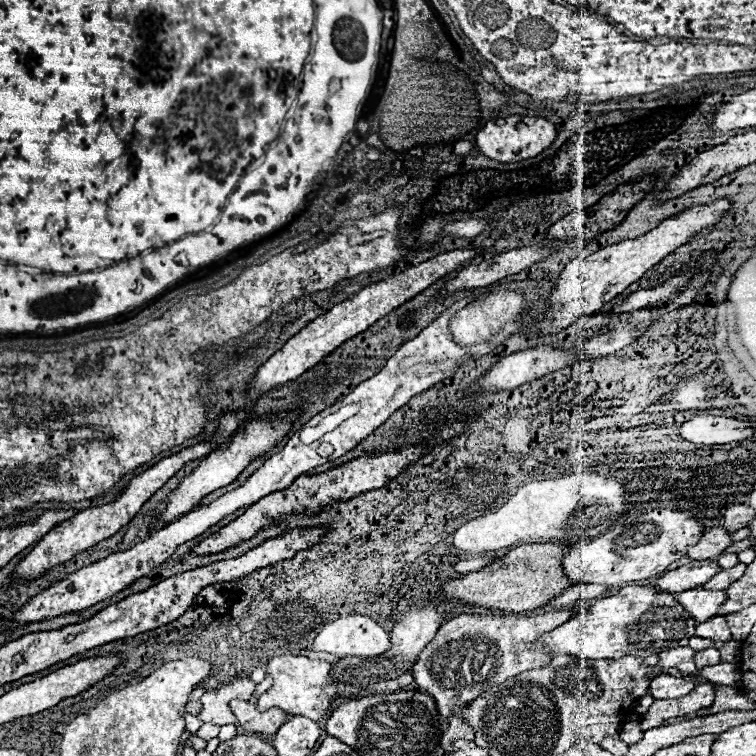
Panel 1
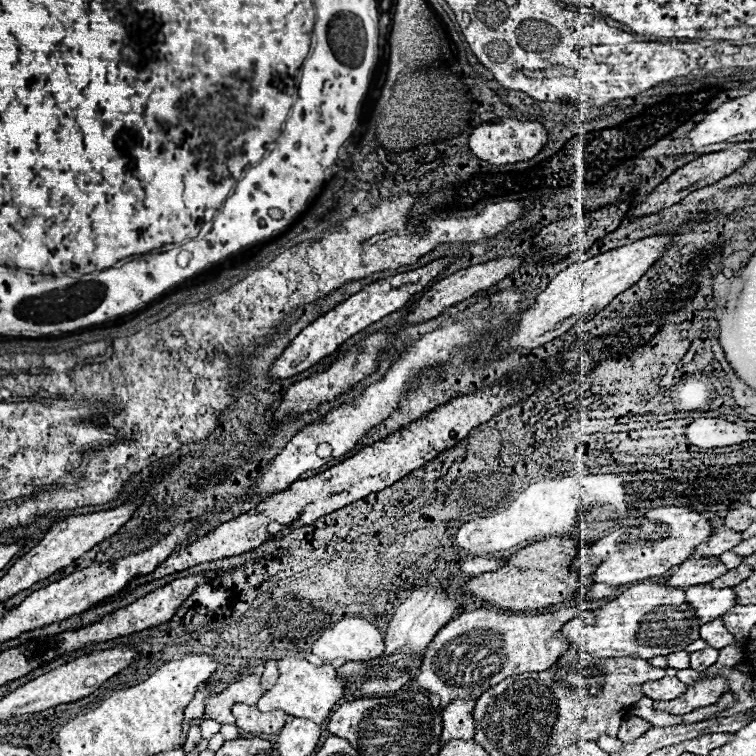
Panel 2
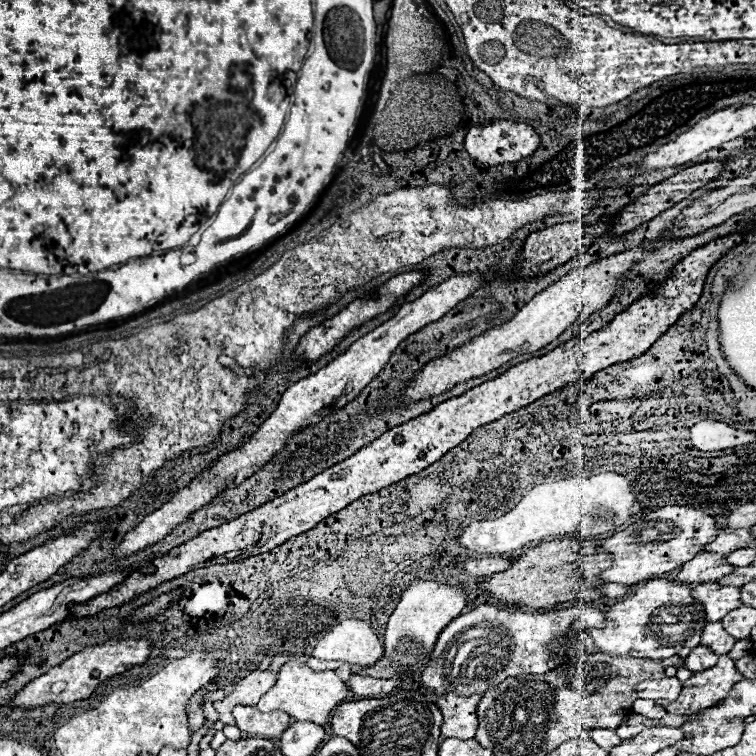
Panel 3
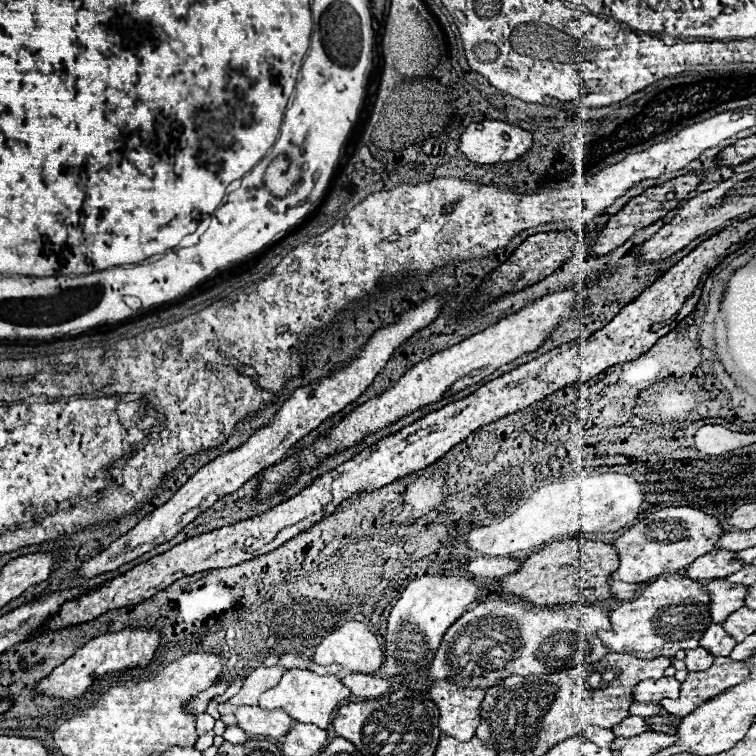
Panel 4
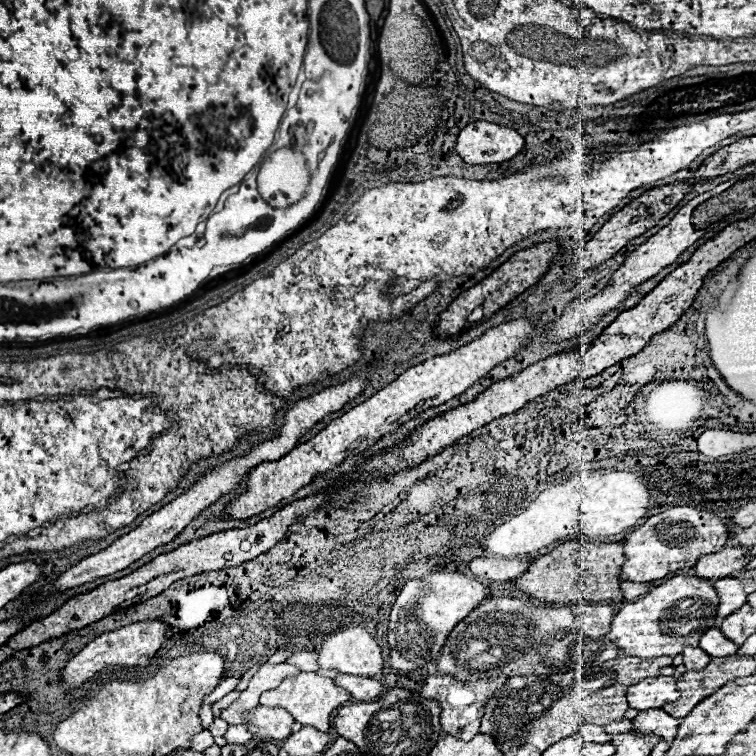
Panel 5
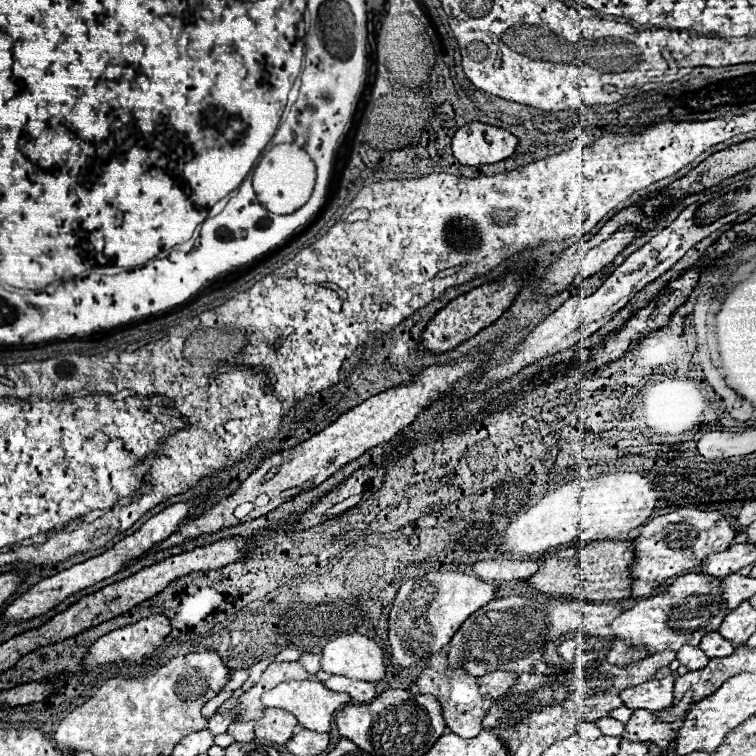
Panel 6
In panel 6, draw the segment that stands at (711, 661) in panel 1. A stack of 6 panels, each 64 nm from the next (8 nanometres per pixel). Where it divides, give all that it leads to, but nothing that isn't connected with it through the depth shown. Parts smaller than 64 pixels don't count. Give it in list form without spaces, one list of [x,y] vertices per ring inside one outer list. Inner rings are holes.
[[[682,646],[678,650],[678,660],[688,668],[688,670],[698,670],[708,664],[708,656],[698,648],[698,646]]]

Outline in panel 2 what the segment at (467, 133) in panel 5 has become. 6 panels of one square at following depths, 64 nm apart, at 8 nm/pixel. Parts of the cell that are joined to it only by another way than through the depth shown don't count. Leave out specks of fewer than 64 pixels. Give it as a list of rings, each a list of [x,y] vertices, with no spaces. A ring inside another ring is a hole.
[[[502,118],[498,122],[484,122],[480,124],[472,136],[470,136],[470,150],[480,158],[490,164],[512,164],[520,160],[530,160],[534,158],[544,144],[548,142],[548,130],[540,122],[522,122],[516,118]]]

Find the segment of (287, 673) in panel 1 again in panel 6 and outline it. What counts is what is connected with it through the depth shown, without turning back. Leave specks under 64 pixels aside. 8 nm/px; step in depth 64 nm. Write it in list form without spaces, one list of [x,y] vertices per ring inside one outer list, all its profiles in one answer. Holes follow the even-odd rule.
[[[312,676],[308,680],[288,680],[288,682],[278,684],[276,688],[272,688],[272,690],[268,690],[268,692],[262,694],[262,702],[264,702],[266,708],[282,708],[282,710],[288,710],[308,730],[330,732],[332,714],[336,710],[340,710],[342,706],[346,706],[350,702],[350,696],[348,694],[336,694],[336,692],[328,690],[322,680],[318,680],[316,676]]]

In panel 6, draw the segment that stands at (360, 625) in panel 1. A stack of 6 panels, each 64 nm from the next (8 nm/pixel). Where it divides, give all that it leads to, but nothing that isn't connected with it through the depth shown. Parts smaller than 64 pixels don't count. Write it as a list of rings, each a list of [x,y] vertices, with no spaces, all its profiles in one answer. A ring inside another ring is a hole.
[[[354,632],[334,638],[324,646],[322,670],[356,680],[378,682],[384,676],[384,656],[376,642]]]

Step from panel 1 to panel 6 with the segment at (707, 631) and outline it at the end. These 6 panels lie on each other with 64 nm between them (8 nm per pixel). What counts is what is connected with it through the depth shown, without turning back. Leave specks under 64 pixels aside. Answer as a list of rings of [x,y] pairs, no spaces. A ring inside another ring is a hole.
[[[708,632],[700,640],[700,650],[704,650],[708,654],[708,658],[724,658],[724,656],[732,654],[732,650],[736,650],[736,646],[728,640],[724,640],[720,636],[720,632]]]

